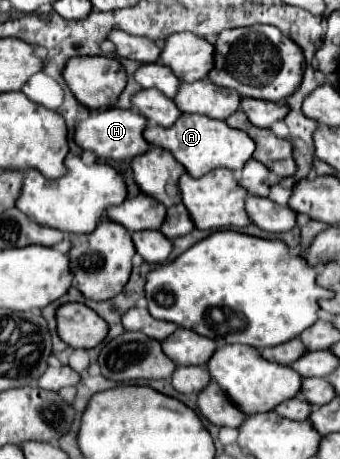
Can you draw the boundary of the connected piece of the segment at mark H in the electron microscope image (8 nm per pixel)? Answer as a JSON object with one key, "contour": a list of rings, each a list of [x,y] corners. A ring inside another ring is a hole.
{"contour":[[[107,108],[97,114],[91,114],[89,118],[81,120],[73,132],[73,140],[79,148],[91,150],[97,154],[97,158],[105,160],[125,160],[133,158],[137,154],[143,154],[147,150],[147,142],[143,138],[143,130],[147,126],[145,116],[133,112],[133,110],[121,110],[121,108]]]}

